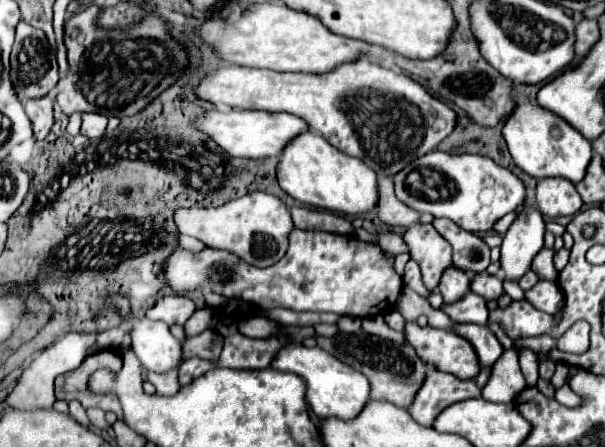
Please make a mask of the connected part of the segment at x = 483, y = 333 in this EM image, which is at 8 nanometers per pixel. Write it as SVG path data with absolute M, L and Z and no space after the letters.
M456 324L450 328L452 332L456 332L458 336L466 338L476 354L478 354L478 362L482 368L492 366L504 352L502 344L498 342L498 338L494 336L494 332L488 326L476 326L476 324Z

